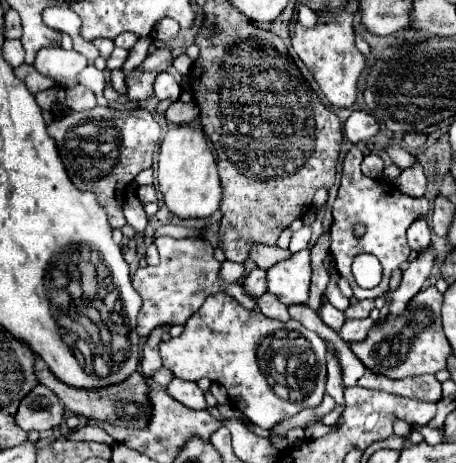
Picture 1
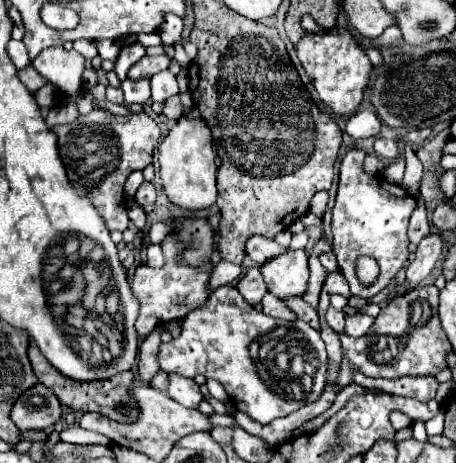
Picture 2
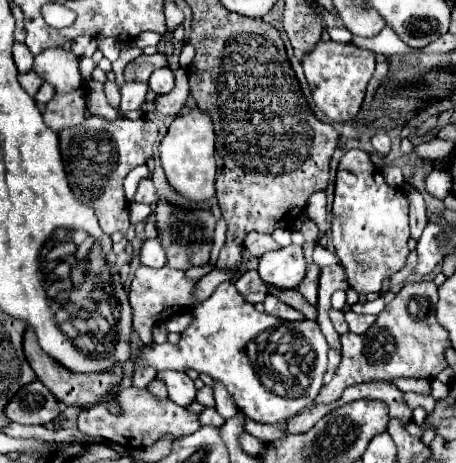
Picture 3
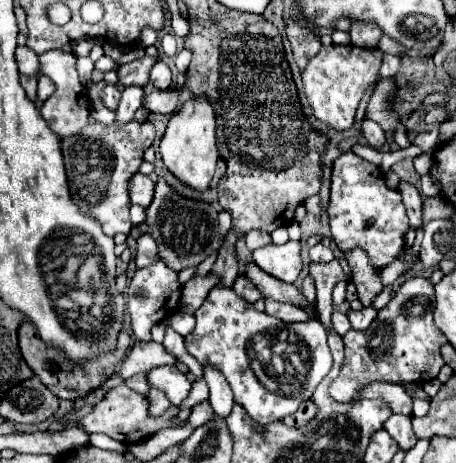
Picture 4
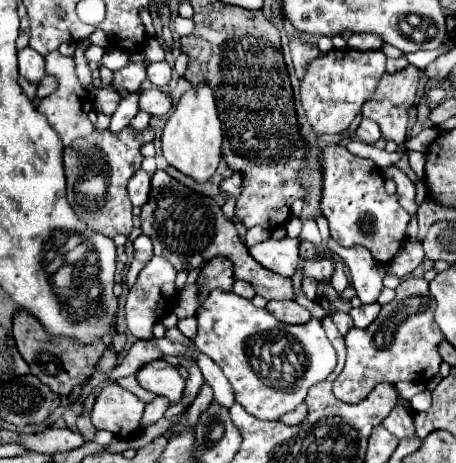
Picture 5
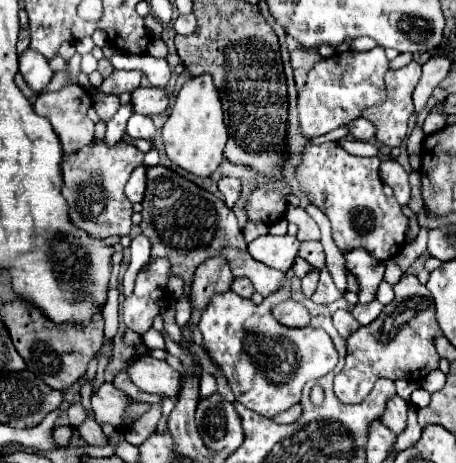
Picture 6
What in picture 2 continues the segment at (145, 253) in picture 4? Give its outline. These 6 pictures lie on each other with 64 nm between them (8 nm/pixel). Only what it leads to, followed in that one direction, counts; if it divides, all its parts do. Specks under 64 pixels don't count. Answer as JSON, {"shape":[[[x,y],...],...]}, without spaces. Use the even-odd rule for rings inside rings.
{"shape":[[[150,244],[148,246],[148,258],[146,264],[152,268],[162,268],[164,266],[164,256],[162,256],[162,248],[160,244]]]}

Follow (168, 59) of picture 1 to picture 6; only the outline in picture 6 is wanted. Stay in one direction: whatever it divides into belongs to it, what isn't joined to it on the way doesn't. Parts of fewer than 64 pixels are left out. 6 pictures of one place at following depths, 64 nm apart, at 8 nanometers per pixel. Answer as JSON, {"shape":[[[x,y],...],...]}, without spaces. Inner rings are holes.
{"shape":[[[114,70],[104,82],[102,86],[98,88],[102,94],[114,94],[114,96],[120,96],[122,92],[132,92],[134,88],[140,86],[140,78],[142,78],[142,72],[136,72],[136,70]]]}

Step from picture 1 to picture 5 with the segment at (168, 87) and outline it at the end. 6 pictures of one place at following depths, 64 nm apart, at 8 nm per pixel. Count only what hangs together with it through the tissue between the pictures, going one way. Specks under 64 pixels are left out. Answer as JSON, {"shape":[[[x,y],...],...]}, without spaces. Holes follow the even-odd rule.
{"shape":[[[148,62],[146,64],[146,72],[148,72],[148,80],[162,88],[170,82],[170,74],[172,74],[172,68],[166,64],[166,62]]]}

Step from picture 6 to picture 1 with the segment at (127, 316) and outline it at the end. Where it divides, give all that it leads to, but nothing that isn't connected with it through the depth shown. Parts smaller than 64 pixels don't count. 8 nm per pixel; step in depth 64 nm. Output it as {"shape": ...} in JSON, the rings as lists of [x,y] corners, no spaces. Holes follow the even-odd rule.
{"shape":[[[161,236],[154,240],[154,244],[160,254],[160,264],[138,268],[132,278],[134,290],[142,296],[142,310],[138,314],[138,326],[136,326],[136,332],[140,336],[146,338],[158,326],[184,324],[188,316],[192,316],[202,306],[206,296],[216,292],[228,292],[248,310],[256,306],[256,302],[244,292],[242,284],[238,282],[224,284],[218,280],[220,262],[214,258],[210,242],[206,240],[200,242],[196,238],[174,240],[170,236]]]}

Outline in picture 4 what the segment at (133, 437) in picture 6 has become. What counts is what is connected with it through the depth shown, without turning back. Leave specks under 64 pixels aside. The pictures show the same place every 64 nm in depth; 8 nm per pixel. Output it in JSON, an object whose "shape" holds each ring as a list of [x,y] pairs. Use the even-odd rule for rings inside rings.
{"shape":[[[150,388],[150,394],[148,394],[148,400],[150,400],[150,416],[162,416],[168,408],[170,408],[170,402],[168,398],[164,396],[164,392],[156,390],[156,388]]]}

